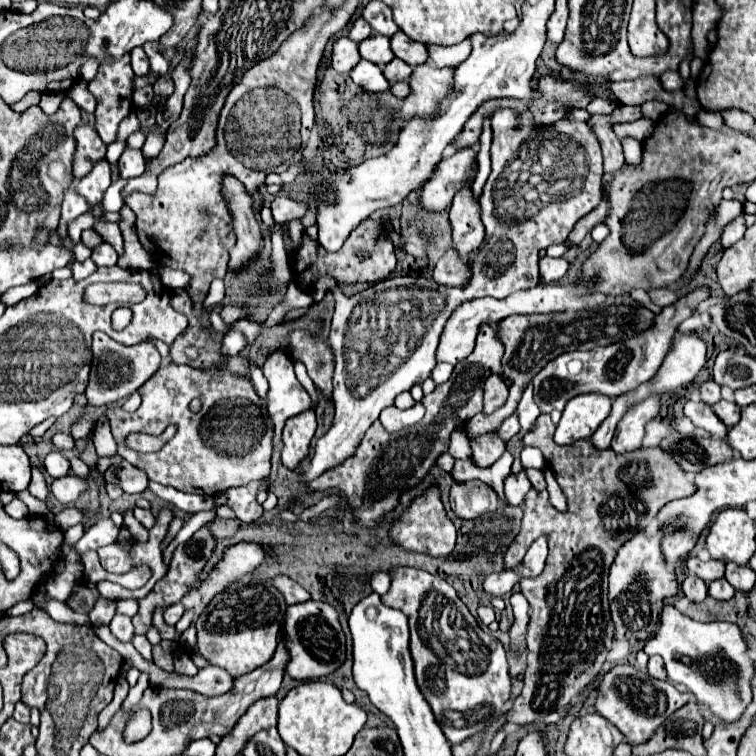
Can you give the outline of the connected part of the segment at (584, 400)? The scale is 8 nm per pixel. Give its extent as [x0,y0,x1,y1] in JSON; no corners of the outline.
[554,394,612,444]

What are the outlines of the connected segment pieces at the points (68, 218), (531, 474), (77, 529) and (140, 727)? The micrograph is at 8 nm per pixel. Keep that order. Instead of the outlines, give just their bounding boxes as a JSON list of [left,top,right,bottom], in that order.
[[58,188,90,240],[524,468,546,490],[64,523,85,546],[124,710,150,742]]

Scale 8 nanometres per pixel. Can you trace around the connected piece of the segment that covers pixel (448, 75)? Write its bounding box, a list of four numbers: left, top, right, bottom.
[400,62,456,130]

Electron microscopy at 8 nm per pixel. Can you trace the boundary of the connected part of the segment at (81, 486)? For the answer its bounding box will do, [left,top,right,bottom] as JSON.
[50,476,88,504]

